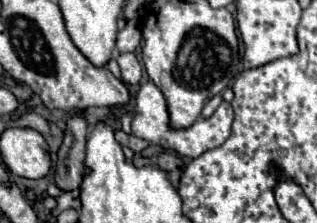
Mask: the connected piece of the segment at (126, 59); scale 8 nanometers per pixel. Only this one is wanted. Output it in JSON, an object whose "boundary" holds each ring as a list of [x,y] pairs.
{"boundary":[[[122,53],[118,55],[118,65],[122,69],[122,81],[132,87],[132,91],[138,89],[138,83],[142,79],[142,67],[134,53]]]}

